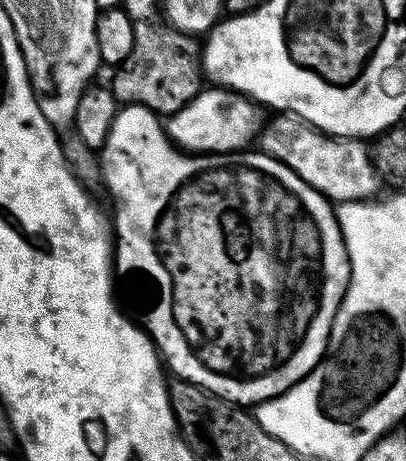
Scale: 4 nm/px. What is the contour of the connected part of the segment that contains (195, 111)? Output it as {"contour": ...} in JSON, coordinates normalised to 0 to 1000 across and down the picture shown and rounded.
{"contour":[[[517,189],[458,221],[414,262],[414,289],[451,325],[539,323],[557,332],[586,323],[638,295],[650,269],[648,239],[618,213],[554,189]]]}

